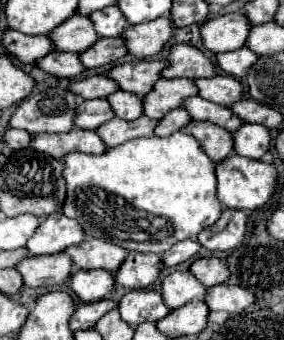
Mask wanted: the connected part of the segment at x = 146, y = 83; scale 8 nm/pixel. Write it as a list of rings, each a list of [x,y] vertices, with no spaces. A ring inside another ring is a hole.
[[[139,60],[117,64],[107,72],[107,78],[115,80],[121,90],[135,92],[135,96],[145,96],[155,80],[159,80],[161,70],[167,66],[167,60]]]

